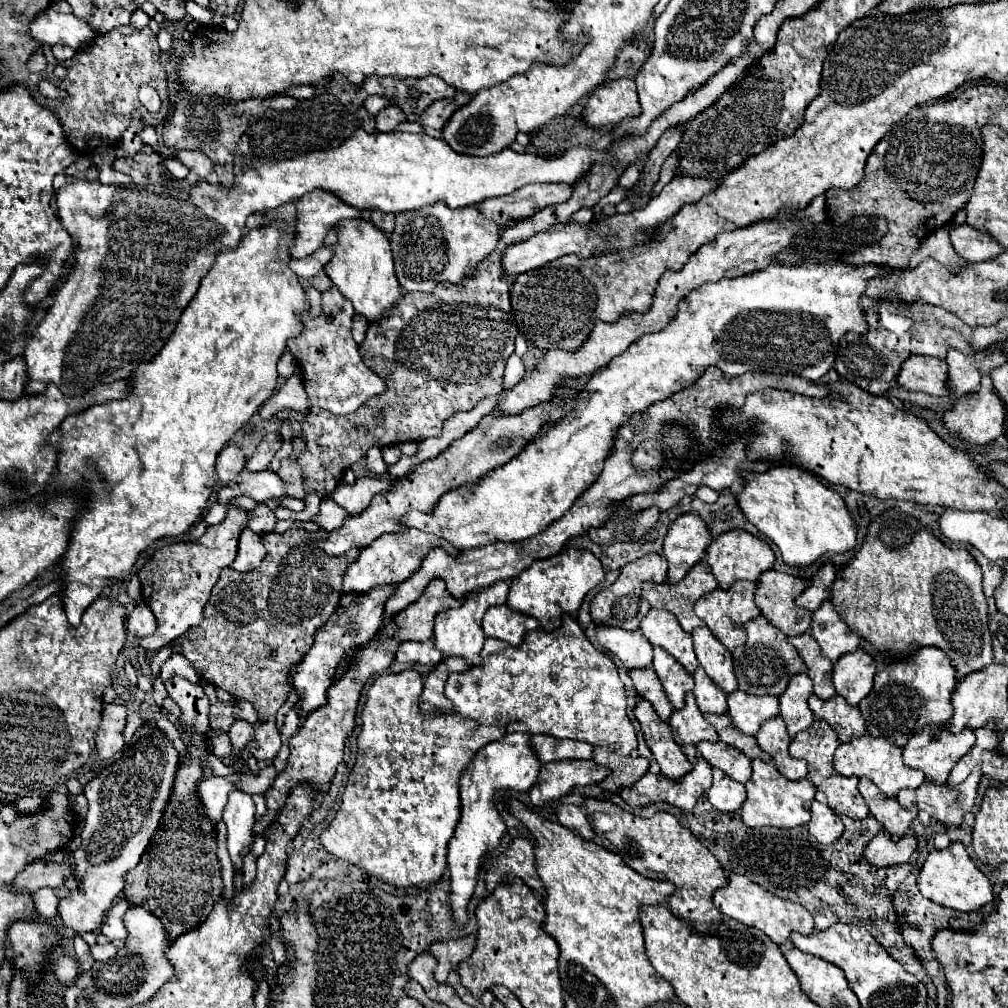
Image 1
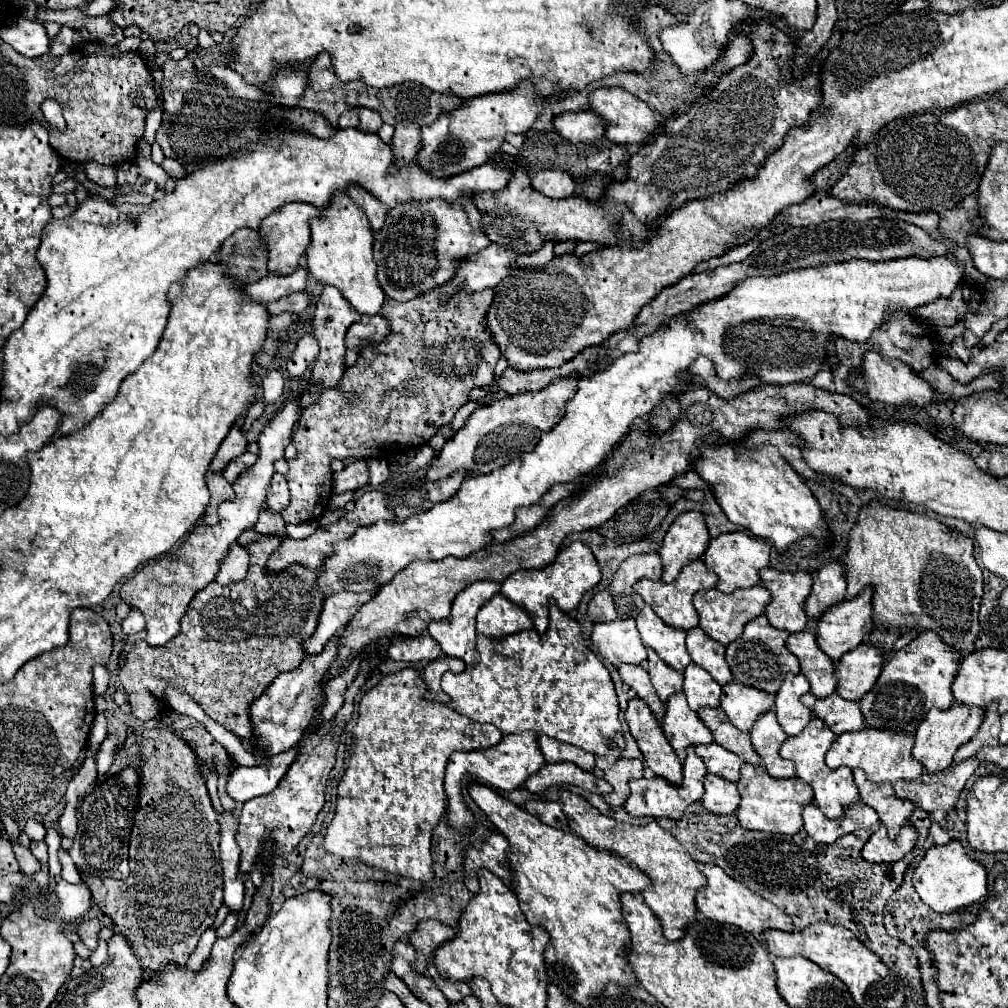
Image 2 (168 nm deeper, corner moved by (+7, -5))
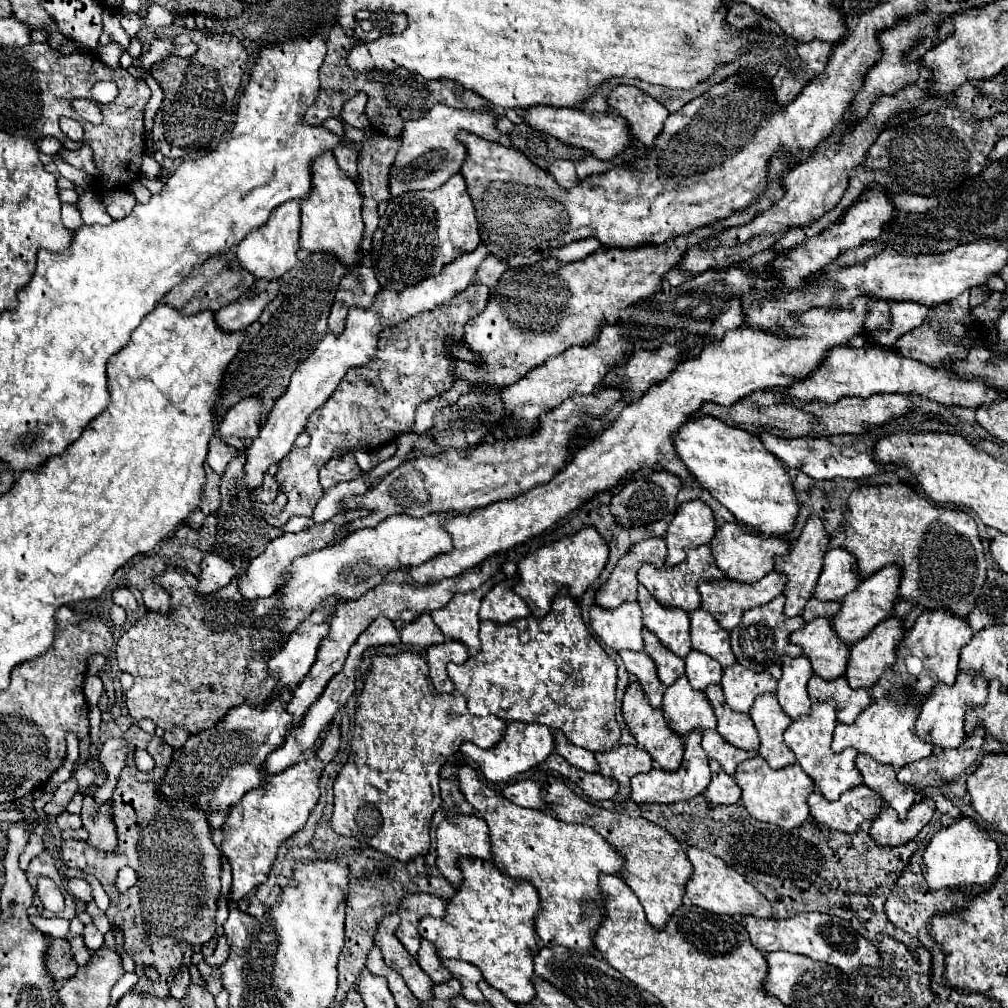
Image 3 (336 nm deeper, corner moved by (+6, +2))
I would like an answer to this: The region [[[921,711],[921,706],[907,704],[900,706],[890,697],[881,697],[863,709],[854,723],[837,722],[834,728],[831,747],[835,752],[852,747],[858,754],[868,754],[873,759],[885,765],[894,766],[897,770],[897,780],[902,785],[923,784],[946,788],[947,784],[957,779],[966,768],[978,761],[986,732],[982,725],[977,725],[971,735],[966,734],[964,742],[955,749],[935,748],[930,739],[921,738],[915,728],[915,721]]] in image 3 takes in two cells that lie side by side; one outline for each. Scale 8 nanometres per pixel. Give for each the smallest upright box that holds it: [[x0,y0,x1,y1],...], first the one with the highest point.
[[831,697,935,770],[897,725,985,788]]

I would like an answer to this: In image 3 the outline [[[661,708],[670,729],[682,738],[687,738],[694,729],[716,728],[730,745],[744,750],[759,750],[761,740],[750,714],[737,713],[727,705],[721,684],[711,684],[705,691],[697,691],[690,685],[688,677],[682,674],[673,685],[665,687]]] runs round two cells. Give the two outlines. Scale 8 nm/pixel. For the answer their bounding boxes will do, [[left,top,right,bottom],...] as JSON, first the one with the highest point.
[[662,674,717,738],[704,684,761,750]]

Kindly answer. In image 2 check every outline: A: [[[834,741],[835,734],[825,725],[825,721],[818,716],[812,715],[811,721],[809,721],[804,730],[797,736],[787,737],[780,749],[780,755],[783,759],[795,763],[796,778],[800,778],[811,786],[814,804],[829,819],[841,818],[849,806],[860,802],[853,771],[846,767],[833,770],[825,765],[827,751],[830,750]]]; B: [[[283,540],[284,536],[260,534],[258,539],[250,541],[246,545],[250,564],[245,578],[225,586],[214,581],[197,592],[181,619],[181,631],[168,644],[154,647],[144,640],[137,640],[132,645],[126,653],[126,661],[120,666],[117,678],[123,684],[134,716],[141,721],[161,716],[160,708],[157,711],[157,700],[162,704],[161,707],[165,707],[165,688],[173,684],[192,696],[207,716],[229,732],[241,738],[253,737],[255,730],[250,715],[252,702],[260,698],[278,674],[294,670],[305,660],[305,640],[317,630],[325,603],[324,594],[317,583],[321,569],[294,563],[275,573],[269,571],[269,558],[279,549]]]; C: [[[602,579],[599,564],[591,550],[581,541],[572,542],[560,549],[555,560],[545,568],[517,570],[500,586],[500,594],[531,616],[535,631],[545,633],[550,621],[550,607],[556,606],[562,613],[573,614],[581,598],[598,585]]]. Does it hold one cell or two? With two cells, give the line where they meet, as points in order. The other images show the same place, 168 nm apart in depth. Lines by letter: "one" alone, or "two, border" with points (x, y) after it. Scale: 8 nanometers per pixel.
A: one
B: one
C: one

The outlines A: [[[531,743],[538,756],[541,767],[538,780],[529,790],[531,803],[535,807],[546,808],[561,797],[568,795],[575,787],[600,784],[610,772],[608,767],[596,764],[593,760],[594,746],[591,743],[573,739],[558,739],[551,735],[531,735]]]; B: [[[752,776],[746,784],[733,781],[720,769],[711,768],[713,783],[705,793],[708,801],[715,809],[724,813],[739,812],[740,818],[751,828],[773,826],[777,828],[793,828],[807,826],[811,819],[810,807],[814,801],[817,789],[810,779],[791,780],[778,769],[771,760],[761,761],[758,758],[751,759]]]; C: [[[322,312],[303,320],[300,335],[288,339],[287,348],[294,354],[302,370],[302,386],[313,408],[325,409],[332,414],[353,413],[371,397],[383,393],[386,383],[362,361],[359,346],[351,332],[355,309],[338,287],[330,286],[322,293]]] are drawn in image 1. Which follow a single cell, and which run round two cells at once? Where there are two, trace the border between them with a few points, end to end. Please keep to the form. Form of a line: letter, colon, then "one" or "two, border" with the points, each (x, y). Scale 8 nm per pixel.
A: two, border (592, 760), (560, 759), (541, 764)
B: two, border (745, 784), (746, 795), (739, 812)
C: one

